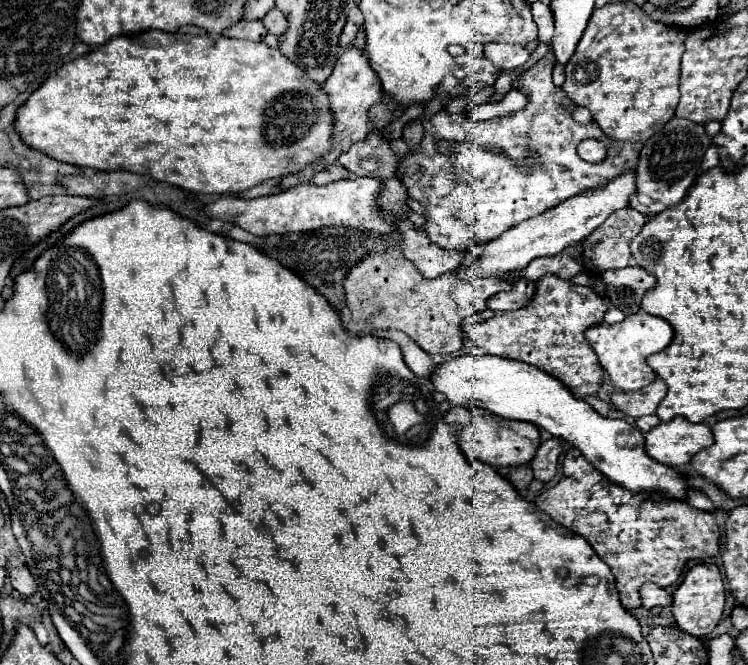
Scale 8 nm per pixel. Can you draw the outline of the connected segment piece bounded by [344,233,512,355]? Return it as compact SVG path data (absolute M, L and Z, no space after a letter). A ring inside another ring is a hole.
M390 233L390 247L384 255L368 255L364 257L356 267L352 267L352 271L348 273L348 277L344 279L344 289L346 289L346 301L348 301L348 309L352 313L352 319L348 323L348 331L352 335L364 335L364 333L376 333L382 329L398 329L404 331L414 343L418 343L426 353L430 355L450 355L456 353L462 347L462 331L458 329L462 325L462 321L474 313L482 313L488 309L486 301L500 293L500 291L508 291L512 289L510 283L500 281L496 277L482 277L476 281L462 281L452 273L444 273L436 279L422 279L422 275L418 273L418 269L412 265L412 261L404 259L400 247L398 247L398 235Z

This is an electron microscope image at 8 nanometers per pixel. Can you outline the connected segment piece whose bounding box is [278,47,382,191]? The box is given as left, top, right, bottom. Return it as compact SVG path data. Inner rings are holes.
M348 47L348 49L338 57L338 63L336 63L330 79L322 85L322 89L324 89L326 95L330 97L330 111L332 111L332 117L334 117L334 127L332 127L334 149L330 151L330 155L322 155L320 159L316 159L316 163L304 167L304 171L298 171L298 173L292 173L292 175L284 177L284 179L280 181L280 185L278 185L280 191L304 183L304 179L306 179L306 177L312 177L318 167L326 167L326 165L334 163L336 157L338 157L338 153L348 151L352 143L366 139L366 135L372 131L372 129L370 129L370 123L368 123L368 109L370 109L376 101L382 101L382 87L380 87L378 75L372 71L366 55L364 55L360 49Z

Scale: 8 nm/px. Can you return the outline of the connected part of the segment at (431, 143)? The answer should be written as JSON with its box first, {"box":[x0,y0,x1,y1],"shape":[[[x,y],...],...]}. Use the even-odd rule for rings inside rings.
{"box":[396,53,642,251],"shape":[[[548,53],[542,61],[538,61],[530,71],[522,73],[520,83],[524,85],[524,95],[538,95],[532,97],[526,109],[514,113],[512,117],[500,117],[490,121],[476,121],[468,123],[466,115],[448,115],[446,111],[438,111],[430,119],[422,119],[424,139],[416,153],[408,153],[408,157],[400,163],[396,175],[408,189],[410,197],[416,199],[424,207],[426,219],[426,233],[442,249],[452,251],[466,251],[478,243],[488,243],[500,237],[510,227],[518,225],[524,219],[536,217],[562,201],[570,199],[572,195],[580,195],[584,191],[592,191],[592,187],[604,187],[608,179],[616,179],[620,171],[634,171],[638,163],[638,155],[642,143],[616,143],[608,139],[596,123],[578,125],[572,119],[572,111],[564,109],[562,103],[568,103],[572,109],[572,101],[564,95],[560,87],[552,83],[552,67],[556,59]],[[582,139],[600,139],[608,145],[608,157],[596,165],[586,163],[578,157],[576,147]]]}

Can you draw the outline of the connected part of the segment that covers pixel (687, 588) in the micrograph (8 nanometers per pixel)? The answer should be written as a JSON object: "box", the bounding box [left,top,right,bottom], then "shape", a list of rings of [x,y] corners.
{"box":[672,563,726,637],"shape":[[[698,563],[694,565],[684,581],[680,583],[680,587],[674,591],[674,601],[672,601],[672,615],[678,623],[678,627],[694,637],[706,637],[712,633],[712,629],[718,625],[718,621],[722,619],[722,611],[724,611],[724,601],[726,601],[726,593],[724,593],[724,581],[722,575],[718,571],[718,567],[714,563]]]}

